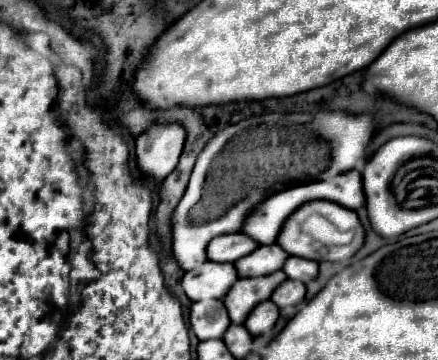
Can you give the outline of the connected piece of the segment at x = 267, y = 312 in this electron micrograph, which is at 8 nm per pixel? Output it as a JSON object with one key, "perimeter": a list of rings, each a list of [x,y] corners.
{"perimeter":[[[266,300],[266,302],[260,302],[260,304],[248,314],[244,326],[250,330],[252,336],[260,336],[260,334],[272,330],[276,318],[278,318],[278,308],[274,306],[274,302]]]}

